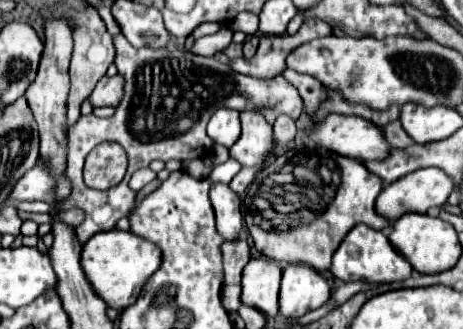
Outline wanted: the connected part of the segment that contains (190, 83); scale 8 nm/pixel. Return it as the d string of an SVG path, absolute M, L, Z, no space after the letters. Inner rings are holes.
M117 35L115 39L115 65L121 77L125 79L123 99L115 109L115 115L109 119L99 119L95 115L81 117L73 129L67 131L67 169L65 177L71 183L71 193L59 203L61 211L69 209L81 209L85 213L85 219L77 229L77 237L81 243L85 243L89 237L93 237L99 231L115 229L117 221L121 217L127 217L133 203L135 203L135 191L129 189L131 175L141 169L149 167L151 161L187 161L187 159L199 159L213 153L215 143L205 137L205 125L215 109L229 107L237 111L257 111L263 113L265 121L269 125L275 123L275 119L285 113L291 119L299 119L303 113L303 101L293 85L285 81L281 75L273 79L257 79L249 75L241 75L229 69L227 63L221 63L213 57L199 57L193 53L185 53L179 47L161 47L161 49L137 49L129 45L129 41L123 35ZM103 141L115 141L119 143L127 155L129 155L129 169L125 179L109 189L109 191L95 191L83 183L81 171L87 153L103 143Z

